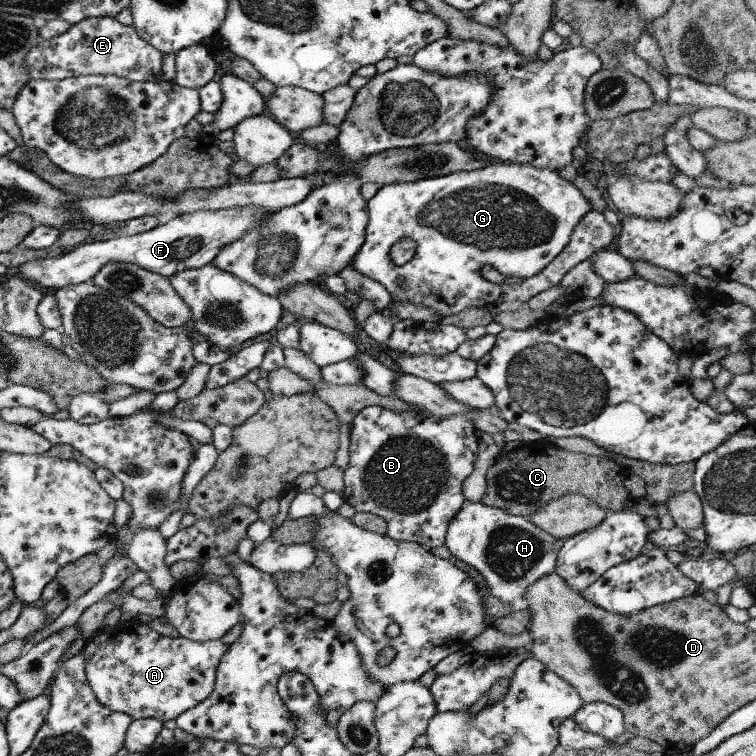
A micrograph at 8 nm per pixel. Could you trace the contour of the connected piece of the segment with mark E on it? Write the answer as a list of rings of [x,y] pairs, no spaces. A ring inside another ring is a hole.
[[[113,17],[87,18],[50,40],[42,40],[24,59],[30,80],[59,81],[84,75],[114,75],[129,81],[153,81],[160,76],[162,55],[149,47],[132,26],[122,26]]]

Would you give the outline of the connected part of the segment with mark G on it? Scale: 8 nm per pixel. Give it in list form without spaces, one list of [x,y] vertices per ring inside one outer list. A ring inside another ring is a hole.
[[[490,161],[489,164],[475,171],[460,171],[441,177],[430,177],[407,183],[390,183],[378,188],[377,193],[366,201],[366,228],[363,245],[357,250],[352,265],[363,276],[381,284],[388,293],[390,300],[395,303],[421,304],[431,313],[438,315],[439,319],[457,314],[465,308],[490,308],[493,309],[502,296],[502,287],[480,276],[480,268],[483,266],[493,267],[508,280],[527,279],[538,274],[565,246],[570,240],[570,234],[577,222],[590,210],[590,205],[584,200],[581,193],[574,188],[571,182],[559,178],[557,171],[547,168],[536,168],[524,163],[513,163],[508,161]],[[402,239],[407,239],[412,244],[412,255],[410,260],[402,266],[395,265],[390,258],[391,248]]]

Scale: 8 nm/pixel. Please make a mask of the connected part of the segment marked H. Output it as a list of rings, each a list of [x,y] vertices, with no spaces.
[[[465,502],[447,526],[444,545],[451,556],[477,571],[485,581],[489,595],[503,604],[521,605],[527,588],[555,571],[562,542],[555,541],[522,517],[506,514],[480,502]]]

